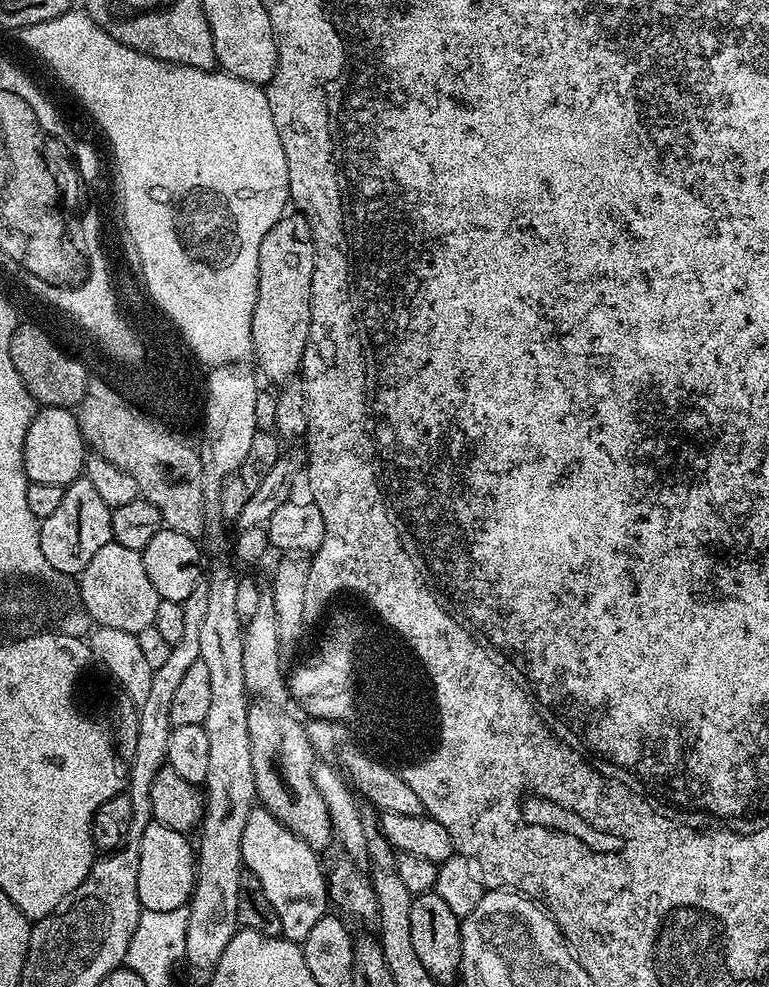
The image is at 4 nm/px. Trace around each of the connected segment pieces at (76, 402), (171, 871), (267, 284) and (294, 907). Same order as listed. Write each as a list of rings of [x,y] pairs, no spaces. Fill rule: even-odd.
[[[17,323],[10,338],[10,358],[14,362],[14,370],[18,370],[26,390],[37,405],[75,409],[83,402],[90,381],[90,374],[84,369],[83,362],[67,356],[38,325]]]
[[[155,822],[145,828],[142,836],[141,854],[138,863],[138,898],[140,899],[141,909],[146,911],[168,911],[177,910],[178,907],[187,905],[192,898],[192,890],[196,886],[196,862],[194,855],[194,844],[188,841],[189,837],[178,830],[172,830],[168,826],[160,825]]]
[[[286,214],[278,222],[274,222],[266,238],[262,238],[262,246],[258,246],[258,294],[252,319],[252,346],[254,360],[260,363],[259,375],[273,380],[276,386],[289,383],[299,373],[306,342],[310,338],[312,275],[315,257],[316,247],[310,230],[310,222],[299,214]]]
[[[262,806],[253,807],[250,818],[246,818],[246,830],[242,830],[242,858],[244,868],[253,872],[262,882],[262,890],[266,890],[266,898],[274,905],[278,919],[282,921],[282,935],[285,940],[303,942],[310,929],[329,911],[330,897],[326,872],[320,869],[317,849],[311,848],[306,841],[298,838],[274,814],[270,814]]]

